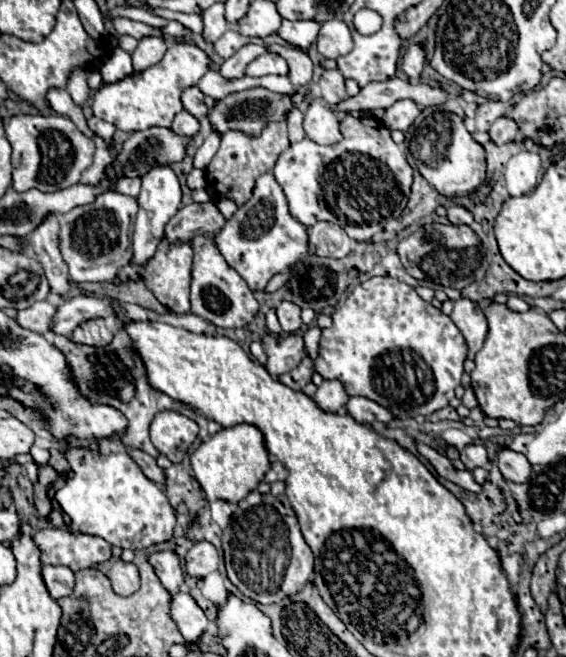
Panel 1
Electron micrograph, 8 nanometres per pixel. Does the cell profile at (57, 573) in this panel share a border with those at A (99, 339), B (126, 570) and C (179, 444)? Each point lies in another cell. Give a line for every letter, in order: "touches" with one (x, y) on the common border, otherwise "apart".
A: apart
B: apart
C: apart

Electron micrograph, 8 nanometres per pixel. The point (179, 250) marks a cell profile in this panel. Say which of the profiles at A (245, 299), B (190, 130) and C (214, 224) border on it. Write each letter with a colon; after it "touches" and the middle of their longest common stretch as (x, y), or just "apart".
A: touches (191, 275)
B: apart
C: touches (176, 242)

